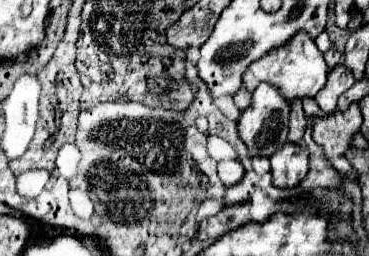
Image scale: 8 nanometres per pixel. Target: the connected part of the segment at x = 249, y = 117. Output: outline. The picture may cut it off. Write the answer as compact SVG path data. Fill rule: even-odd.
M268 83L256 87L250 107L238 117L238 135L246 143L250 157L270 157L272 153L282 149L288 135L288 115L290 105L274 87L270 87Z

